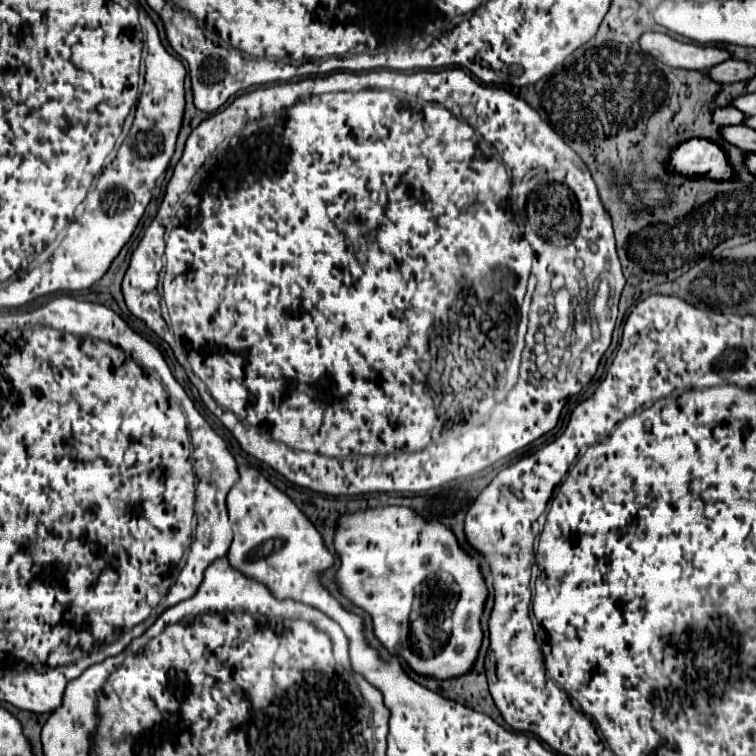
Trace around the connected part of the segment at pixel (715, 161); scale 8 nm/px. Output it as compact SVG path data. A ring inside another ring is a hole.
M693 138L671 152L669 166L683 176L707 176L713 180L733 178L733 168L721 146L711 140Z

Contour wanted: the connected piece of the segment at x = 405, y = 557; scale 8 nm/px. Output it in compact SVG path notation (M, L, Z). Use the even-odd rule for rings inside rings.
M407 506L367 508L343 514L343 518L337 520L333 546L341 560L335 572L335 584L353 606L371 616L373 634L385 650L401 656L415 674L425 678L451 680L473 670L483 642L481 614L489 590L481 564L461 548L451 528L437 524L437 520L425 520L425 516L417 516L417 512ZM425 634L429 634L429 646L417 646L423 644Z

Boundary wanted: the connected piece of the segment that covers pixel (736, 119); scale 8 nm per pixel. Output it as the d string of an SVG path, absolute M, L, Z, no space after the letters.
M729 106L729 108L717 108L717 110L713 112L713 120L715 120L717 124L721 124L721 126L743 124L747 118L749 118L747 114L743 114L741 110L737 110L737 108L733 108L733 106Z

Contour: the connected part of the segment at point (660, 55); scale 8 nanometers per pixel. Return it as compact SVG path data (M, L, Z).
M645 32L641 36L641 48L667 66L687 70L709 70L731 58L725 48L685 44L659 32Z

